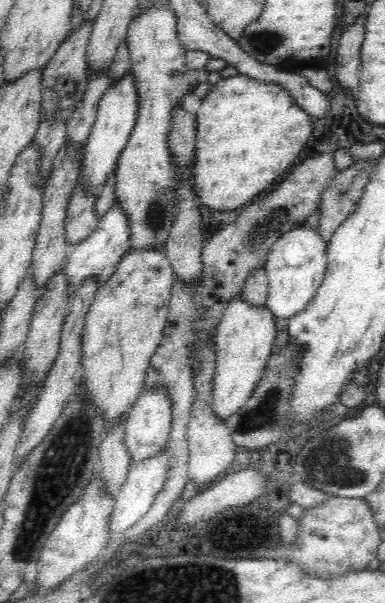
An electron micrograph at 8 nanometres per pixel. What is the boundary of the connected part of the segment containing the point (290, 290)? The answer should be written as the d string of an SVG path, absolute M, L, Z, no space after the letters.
M299 226L273 244L268 255L265 273L268 285L266 307L274 322L296 316L307 307L322 284L326 265L326 247L325 244L321 244L321 238L317 237L315 230Z

